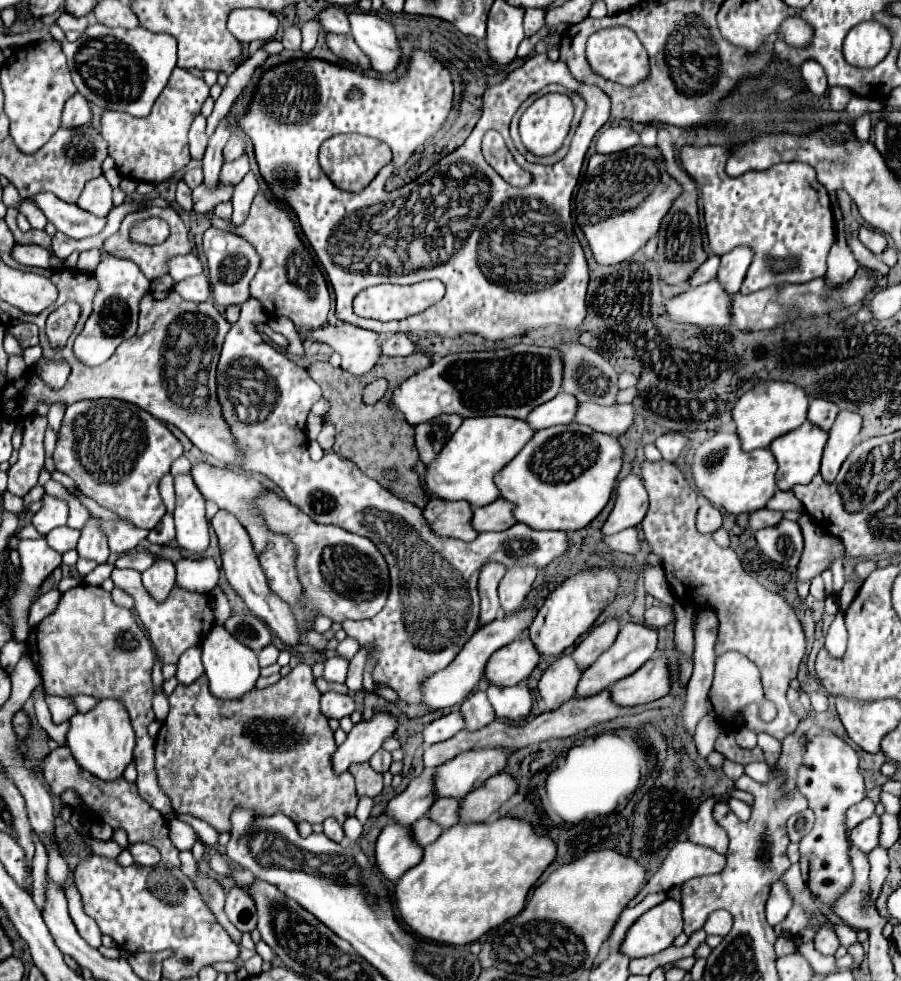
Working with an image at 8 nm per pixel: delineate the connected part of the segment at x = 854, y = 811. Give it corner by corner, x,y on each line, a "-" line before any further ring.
864,798
862,802
858,802
852,808
848,808
848,812
846,812
846,828
852,830
854,826
864,822
872,814
874,814
874,802
870,798

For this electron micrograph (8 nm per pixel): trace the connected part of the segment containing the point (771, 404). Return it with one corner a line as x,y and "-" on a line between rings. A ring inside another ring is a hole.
774,380
754,386
732,408
732,418
736,422
736,434
740,438
742,450
750,452
756,448
768,448
772,440
804,424
806,412
808,412
808,396
800,386
788,382
774,382

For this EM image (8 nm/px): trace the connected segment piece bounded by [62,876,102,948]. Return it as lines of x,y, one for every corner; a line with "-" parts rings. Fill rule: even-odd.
68,876
66,882
62,884
64,886
64,894
66,894
66,900
68,900
68,910
70,910
70,918
74,920
74,926
78,930
78,934
94,948
100,948
100,928
98,924
84,912
82,908
82,898
78,896
78,888
74,884
74,878

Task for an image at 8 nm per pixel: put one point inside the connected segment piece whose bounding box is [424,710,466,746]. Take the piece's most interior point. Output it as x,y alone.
443,728

